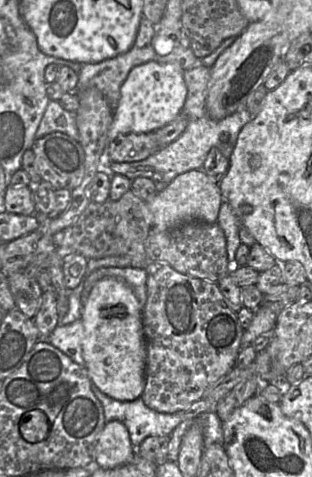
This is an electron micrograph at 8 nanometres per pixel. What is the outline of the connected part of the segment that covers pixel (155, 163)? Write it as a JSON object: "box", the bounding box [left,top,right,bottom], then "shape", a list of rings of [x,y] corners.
{"box":[102,62,252,188],"shape":[[[201,62],[183,72],[184,82],[187,86],[187,98],[182,112],[188,118],[188,125],[178,138],[161,147],[146,159],[134,162],[109,162],[105,160],[102,168],[110,175],[122,174],[130,180],[137,177],[150,178],[158,187],[163,188],[179,174],[189,170],[202,169],[207,154],[213,147],[218,148],[225,157],[230,158],[241,129],[252,119],[252,115],[246,108],[242,108],[221,120],[211,119],[206,111],[210,73],[211,69]]]}

